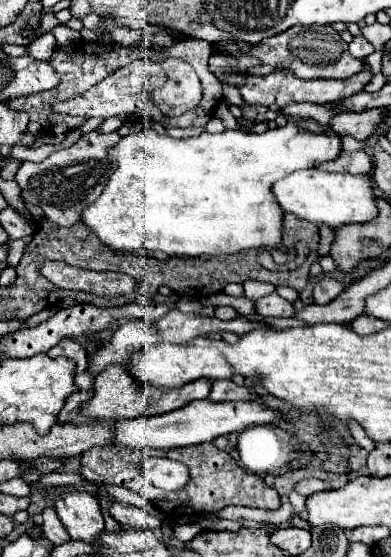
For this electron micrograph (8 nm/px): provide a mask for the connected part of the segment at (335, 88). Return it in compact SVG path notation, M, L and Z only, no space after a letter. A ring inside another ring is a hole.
M369 63L363 65L363 69L347 79L313 79L313 81L303 81L299 77L295 77L291 71L283 69L283 71L273 71L265 77L255 77L255 75L249 75L245 85L239 87L245 103L255 103L255 105L265 105L265 107L285 107L287 103L303 103L303 101L309 101L309 103L331 103L331 101L341 101L341 99L347 99L351 97L353 93L359 93L363 91L363 87L371 81L373 77L373 71L369 67Z

